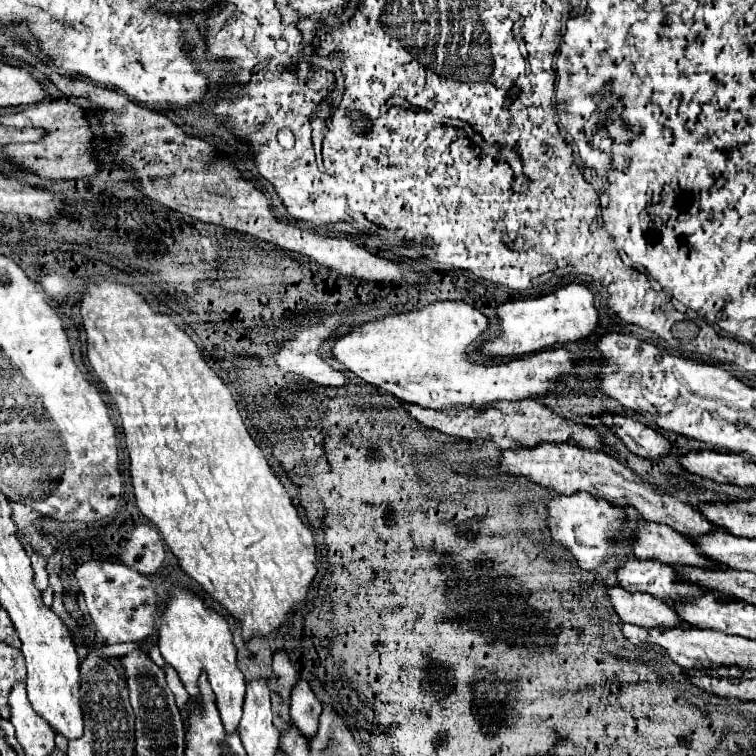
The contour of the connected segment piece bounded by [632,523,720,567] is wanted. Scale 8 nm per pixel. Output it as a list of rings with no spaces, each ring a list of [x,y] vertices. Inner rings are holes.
[[[640,523],[632,535],[632,553],[638,559],[658,559],[666,565],[700,565],[720,567],[704,559],[688,537],[660,523]]]

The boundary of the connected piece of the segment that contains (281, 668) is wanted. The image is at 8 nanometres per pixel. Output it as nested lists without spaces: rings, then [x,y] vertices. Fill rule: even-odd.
[[[284,651],[274,653],[274,661],[272,661],[272,679],[268,683],[270,693],[272,693],[272,713],[274,713],[274,725],[280,733],[286,733],[286,729],[292,725],[290,719],[290,709],[288,709],[288,701],[290,701],[290,691],[292,685],[296,685],[298,681],[298,673],[292,667],[288,655]]]

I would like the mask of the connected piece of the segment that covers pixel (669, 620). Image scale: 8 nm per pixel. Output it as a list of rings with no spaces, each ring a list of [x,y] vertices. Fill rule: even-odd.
[[[614,585],[614,587],[606,587],[606,595],[622,621],[628,621],[628,623],[634,623],[640,627],[642,625],[686,627],[680,621],[680,617],[676,615],[676,611],[672,611],[672,607],[666,601],[660,601],[648,593],[630,593],[630,591]]]

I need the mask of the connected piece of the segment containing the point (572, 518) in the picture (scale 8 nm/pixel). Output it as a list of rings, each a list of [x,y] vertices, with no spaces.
[[[584,491],[550,497],[546,501],[546,511],[548,511],[546,527],[552,535],[552,541],[568,549],[582,571],[594,571],[602,561],[606,561],[608,553],[614,551],[614,545],[608,539],[608,533],[618,531],[626,521],[624,509],[612,507],[608,501],[600,497],[592,497],[590,493],[584,493]]]

